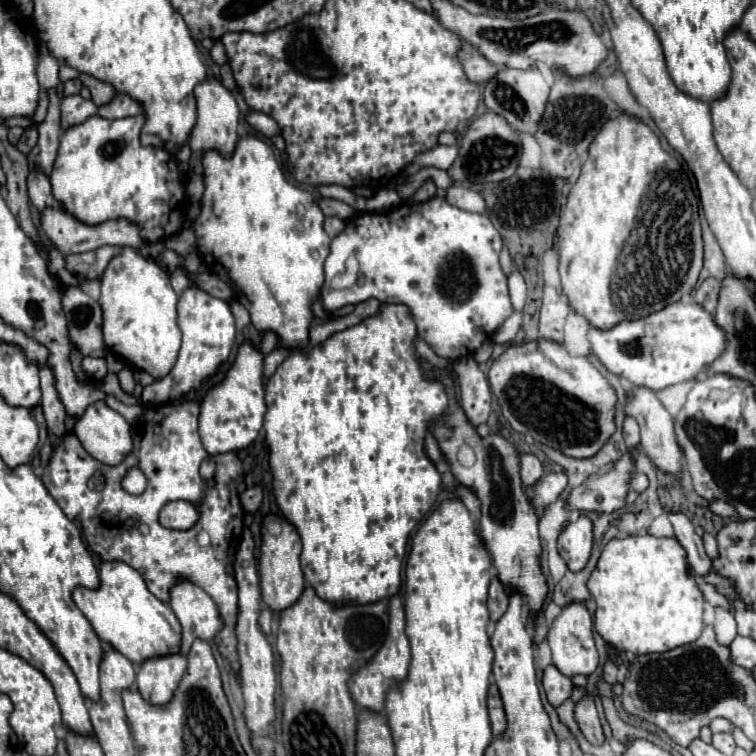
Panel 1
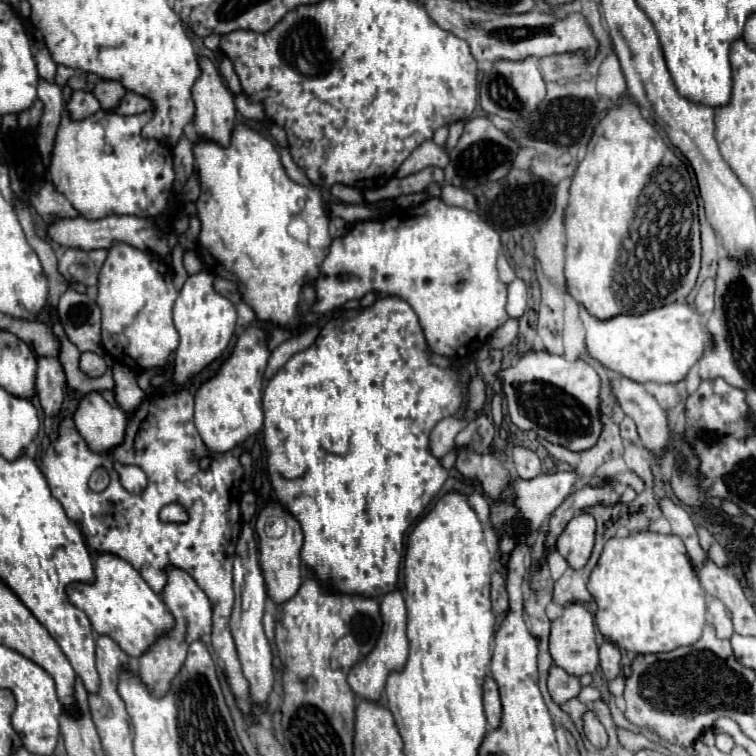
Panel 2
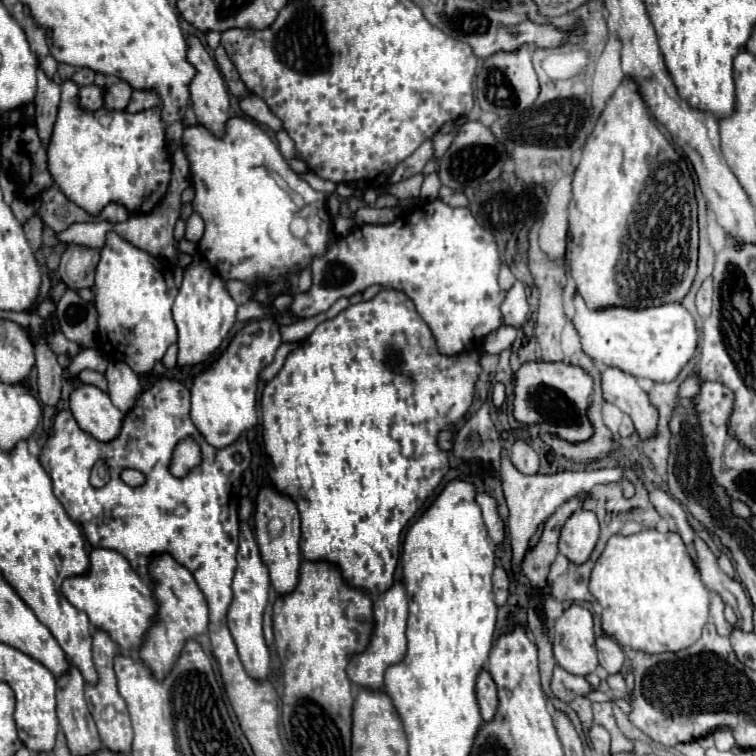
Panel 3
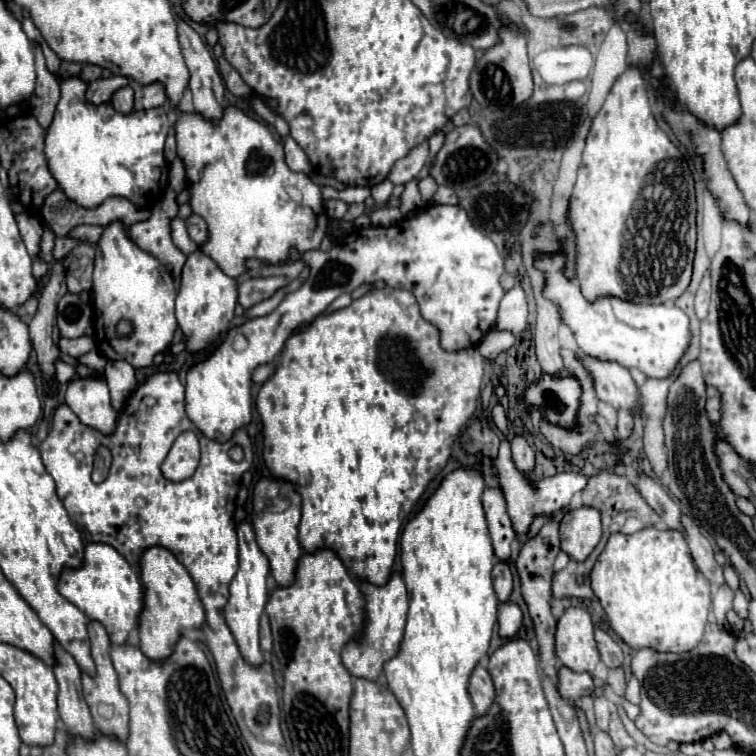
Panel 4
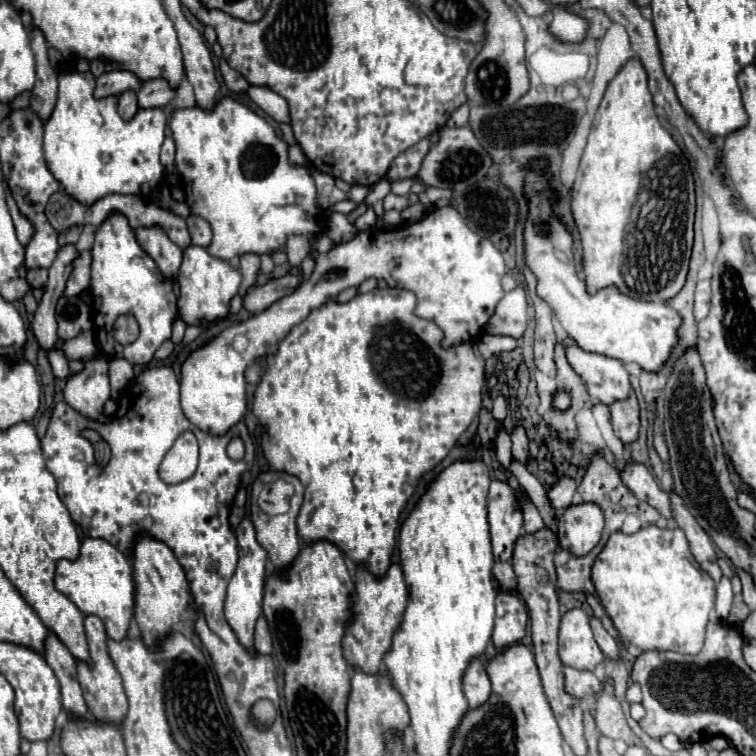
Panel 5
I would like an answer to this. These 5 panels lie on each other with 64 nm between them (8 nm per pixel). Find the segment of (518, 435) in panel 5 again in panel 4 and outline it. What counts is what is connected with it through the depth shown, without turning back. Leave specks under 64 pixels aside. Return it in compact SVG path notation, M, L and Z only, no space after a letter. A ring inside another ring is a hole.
M514 436L512 440L512 458L518 470L530 472L534 468L534 450L526 442L524 436Z

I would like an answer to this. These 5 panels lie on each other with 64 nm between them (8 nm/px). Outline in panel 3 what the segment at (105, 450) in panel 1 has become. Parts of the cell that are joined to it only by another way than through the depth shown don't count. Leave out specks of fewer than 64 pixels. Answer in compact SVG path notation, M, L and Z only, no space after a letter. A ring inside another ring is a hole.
M78 384L72 390L70 410L76 416L80 428L84 428L84 432L92 432L92 436L96 436L98 440L112 440L112 436L120 432L120 420L124 420L124 414L110 402L110 396L92 384Z

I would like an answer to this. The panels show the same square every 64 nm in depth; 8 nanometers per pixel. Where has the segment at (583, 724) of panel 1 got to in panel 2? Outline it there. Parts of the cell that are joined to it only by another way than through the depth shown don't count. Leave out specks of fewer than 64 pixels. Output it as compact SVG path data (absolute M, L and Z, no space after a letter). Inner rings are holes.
M586 712L584 714L584 734L592 742L594 748L598 748L598 750L606 748L608 734L606 734L604 726L600 724L600 720L594 716L594 712Z

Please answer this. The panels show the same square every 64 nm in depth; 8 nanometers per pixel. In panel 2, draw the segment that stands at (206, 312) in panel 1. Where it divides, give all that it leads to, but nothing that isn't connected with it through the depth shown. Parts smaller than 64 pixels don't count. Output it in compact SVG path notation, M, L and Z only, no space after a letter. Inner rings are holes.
M202 268L198 274L188 276L188 280L184 282L174 302L174 326L180 334L180 344L176 350L176 366L172 382L180 386L190 376L202 372L210 362L222 356L222 352L230 344L236 326L234 304L214 290L214 274L208 272L206 268Z

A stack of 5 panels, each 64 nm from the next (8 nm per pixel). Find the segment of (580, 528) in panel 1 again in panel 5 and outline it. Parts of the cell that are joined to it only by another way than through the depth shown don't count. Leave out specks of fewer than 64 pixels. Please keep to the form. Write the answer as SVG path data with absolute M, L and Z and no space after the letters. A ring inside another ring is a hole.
M594 502L568 506L558 518L560 546L574 556L588 554L600 540L604 528L602 508Z

